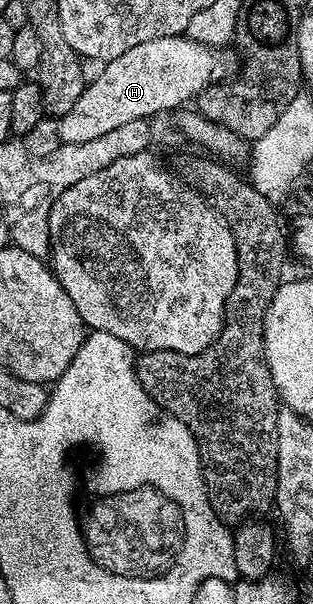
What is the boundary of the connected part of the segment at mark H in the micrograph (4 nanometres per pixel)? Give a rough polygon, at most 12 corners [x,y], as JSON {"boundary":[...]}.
{"boundary":[[180,34],[107,58],[58,119],[63,144],[177,112],[239,70]]}

